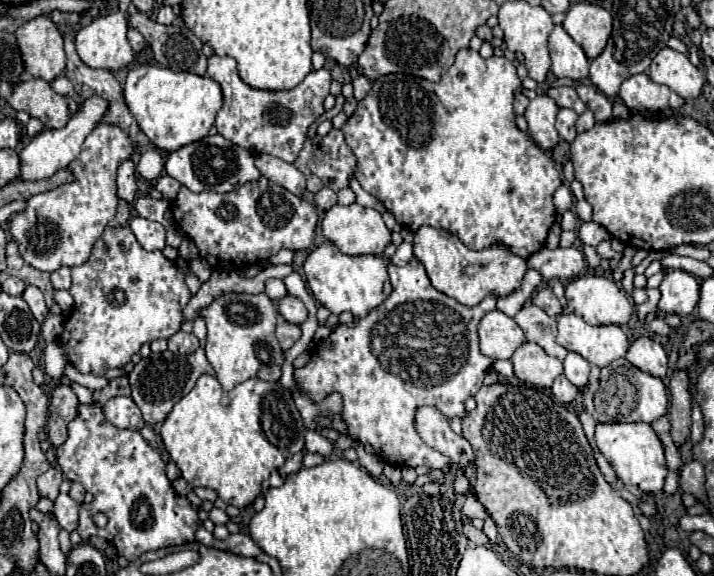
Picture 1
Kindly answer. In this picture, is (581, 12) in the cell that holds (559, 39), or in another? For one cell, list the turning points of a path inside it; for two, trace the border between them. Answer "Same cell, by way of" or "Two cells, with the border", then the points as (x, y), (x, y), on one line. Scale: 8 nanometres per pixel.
Two cells, with the border (562, 25), (564, 31), (582, 47), (586, 57), (591, 60)

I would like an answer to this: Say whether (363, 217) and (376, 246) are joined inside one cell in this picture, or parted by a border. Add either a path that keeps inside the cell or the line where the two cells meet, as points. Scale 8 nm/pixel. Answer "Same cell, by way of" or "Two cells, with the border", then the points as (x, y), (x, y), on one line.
Same cell, by way of (363, 233)

